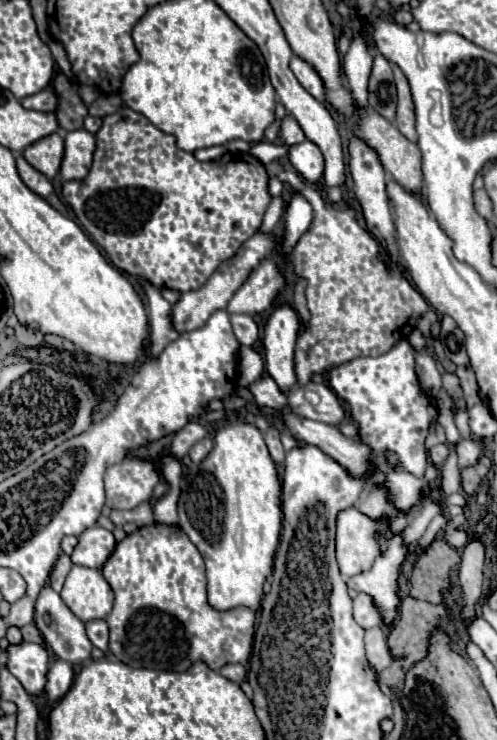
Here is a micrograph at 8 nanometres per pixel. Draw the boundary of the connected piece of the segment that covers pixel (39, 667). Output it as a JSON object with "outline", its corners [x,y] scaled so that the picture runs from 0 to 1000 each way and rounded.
{"outline":[[[44,868],[40,873],[16,873],[16,905],[40,919],[60,941],[89,941],[97,911],[97,881],[80,870]]]}

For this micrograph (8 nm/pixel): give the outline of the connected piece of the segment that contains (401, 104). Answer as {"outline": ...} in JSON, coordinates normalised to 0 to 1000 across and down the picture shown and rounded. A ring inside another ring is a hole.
{"outline":[[[793,89],[793,105],[797,105],[797,122],[801,122],[801,149],[797,149],[797,173],[825,189],[837,192],[841,181],[833,173],[833,141],[825,130],[825,116],[817,103]]]}

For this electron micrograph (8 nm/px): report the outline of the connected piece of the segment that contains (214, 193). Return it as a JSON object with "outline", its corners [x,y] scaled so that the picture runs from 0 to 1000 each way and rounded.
{"outline":[[[241,146],[233,154],[209,157],[209,168],[193,178],[193,205],[189,205],[189,219],[185,219],[185,227],[181,227],[177,238],[169,243],[161,243],[161,246],[157,243],[129,246],[125,265],[145,278],[161,305],[181,316],[185,324],[193,324],[193,330],[213,341],[213,346],[221,349],[221,354],[237,365],[245,365],[245,368],[254,368],[254,370],[262,370],[270,376],[274,373],[294,376],[314,389],[342,389],[342,392],[358,392],[358,395],[398,392],[427,373],[427,368],[443,359],[443,354],[467,349],[479,341],[483,330],[495,327],[507,316],[515,316],[515,311],[519,311],[519,305],[527,300],[527,292],[531,292],[531,286],[535,286],[535,281],[539,281],[539,276],[547,270],[543,262],[539,262],[539,235],[535,235],[535,227],[507,208],[495,208],[495,205],[455,205],[439,216],[402,219],[382,205],[358,203],[354,186],[346,181],[334,181],[334,178],[318,176],[286,154],[278,154],[278,151],[262,149],[262,146]]]}

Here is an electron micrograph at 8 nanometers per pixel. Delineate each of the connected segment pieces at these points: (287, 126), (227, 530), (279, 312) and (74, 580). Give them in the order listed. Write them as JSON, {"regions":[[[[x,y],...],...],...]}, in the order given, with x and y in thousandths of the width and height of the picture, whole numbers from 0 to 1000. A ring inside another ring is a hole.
{"regions":[[[[575,157],[575,159],[567,162],[563,184],[567,184],[567,189],[571,189],[579,197],[592,197],[592,195],[600,195],[600,192],[612,192],[612,189],[616,189],[616,184],[612,184],[608,173],[600,170],[600,165],[596,165],[588,157]]],[[[467,559],[455,565],[455,573],[443,576],[431,586],[431,605],[427,611],[398,627],[398,641],[390,649],[378,649],[374,659],[358,676],[358,711],[378,722],[390,738],[402,743],[414,759],[414,778],[419,778],[419,814],[435,824],[463,824],[475,819],[499,819],[519,824],[527,811],[527,792],[535,778],[547,773],[551,746],[563,730],[563,705],[567,705],[567,657],[559,649],[555,627],[543,619],[527,584]]],[[[575,408],[559,414],[531,438],[531,486],[539,505],[567,527],[596,519],[592,505],[592,468],[604,449],[604,430],[596,419]]],[[[157,762],[133,778],[121,805],[165,841],[213,835],[229,816],[229,800],[205,773]]]]}

